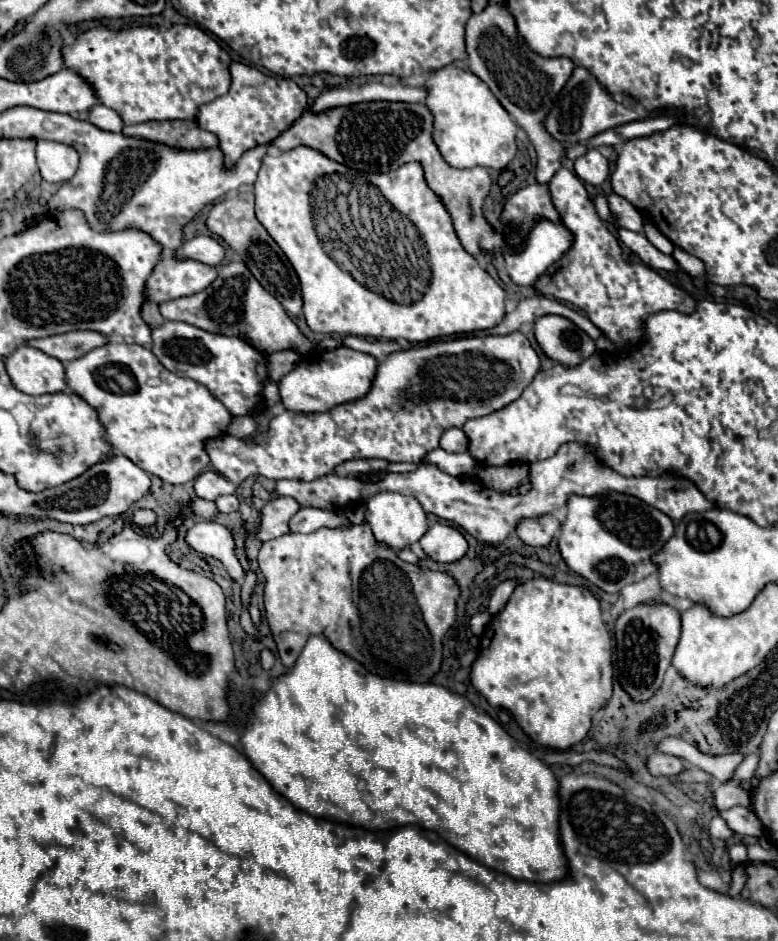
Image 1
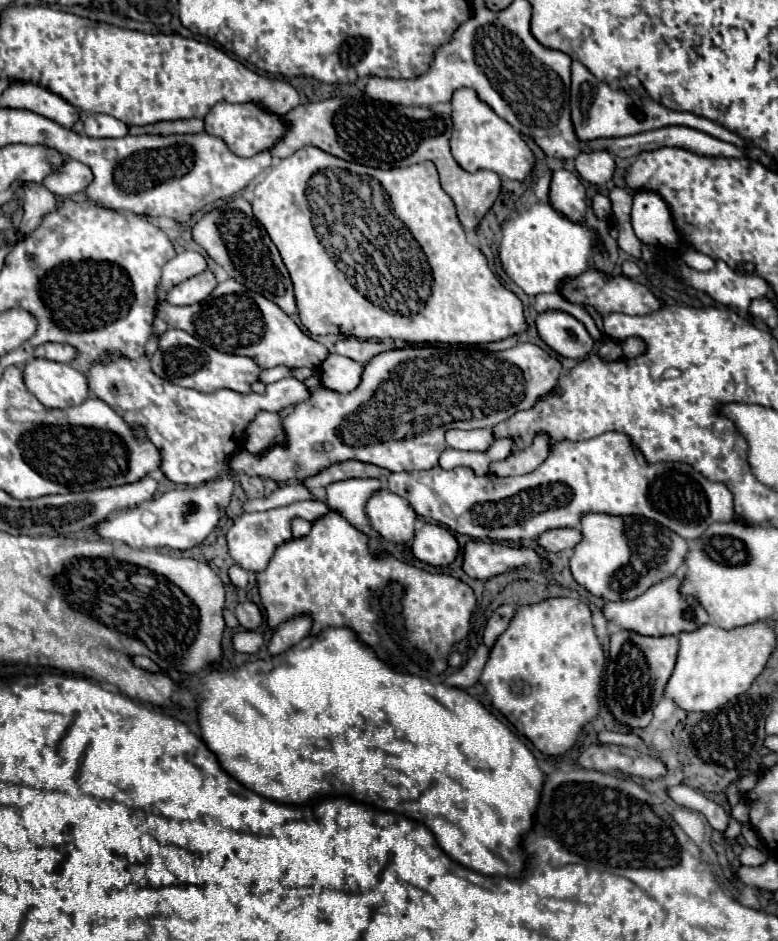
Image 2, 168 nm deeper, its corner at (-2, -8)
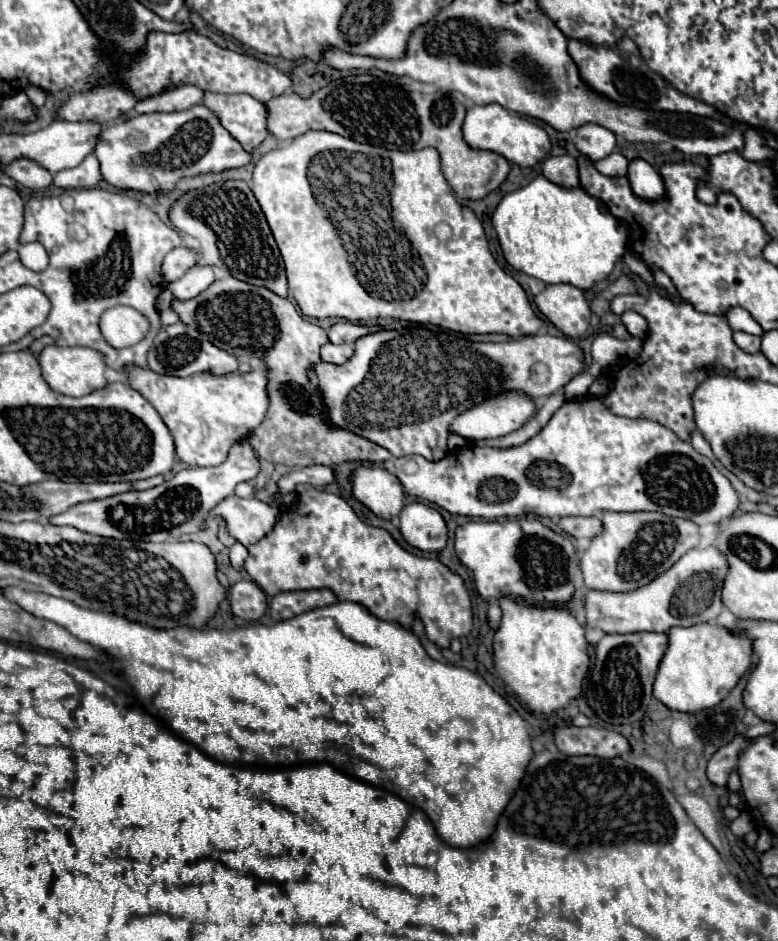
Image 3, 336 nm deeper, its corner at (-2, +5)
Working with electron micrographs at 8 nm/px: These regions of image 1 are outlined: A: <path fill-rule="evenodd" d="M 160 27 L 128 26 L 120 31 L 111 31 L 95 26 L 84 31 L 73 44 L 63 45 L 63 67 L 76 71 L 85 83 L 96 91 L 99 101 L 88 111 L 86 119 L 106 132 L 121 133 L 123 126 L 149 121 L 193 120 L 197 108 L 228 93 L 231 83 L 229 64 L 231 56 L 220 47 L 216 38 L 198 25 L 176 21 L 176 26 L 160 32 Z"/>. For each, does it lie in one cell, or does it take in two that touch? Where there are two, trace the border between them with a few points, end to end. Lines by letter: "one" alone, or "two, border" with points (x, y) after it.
A: two, border (99, 103), (110, 107), (125, 124)

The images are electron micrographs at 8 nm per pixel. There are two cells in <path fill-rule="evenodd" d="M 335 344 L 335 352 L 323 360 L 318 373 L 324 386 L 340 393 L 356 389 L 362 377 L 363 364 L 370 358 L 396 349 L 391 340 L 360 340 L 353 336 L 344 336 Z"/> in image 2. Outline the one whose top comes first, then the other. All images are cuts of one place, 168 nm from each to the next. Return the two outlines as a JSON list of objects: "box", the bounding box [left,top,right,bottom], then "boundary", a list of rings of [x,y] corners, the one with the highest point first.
[{"box":[335,336,396,365],"boundary":[[[344,336],[344,338],[338,340],[335,344],[335,352],[337,354],[347,356],[361,365],[366,364],[376,354],[396,349],[394,342],[391,340],[360,340],[353,336]]]},{"box":[318,352,363,393],"boundary":[[[336,352],[329,353],[318,369],[322,384],[340,393],[353,392],[360,384],[362,372],[363,365]]]}]

